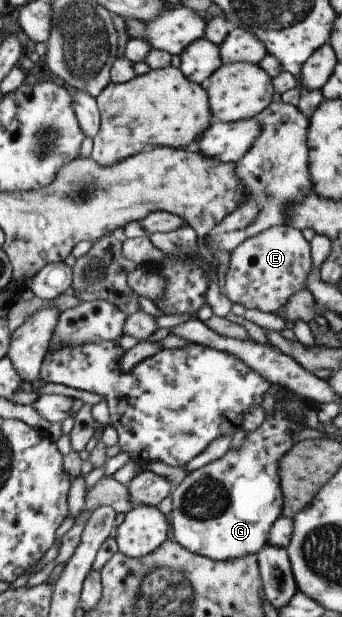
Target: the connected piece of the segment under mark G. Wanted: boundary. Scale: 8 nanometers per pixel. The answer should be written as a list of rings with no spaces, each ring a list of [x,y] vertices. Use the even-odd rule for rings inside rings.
[[[282,388],[273,400],[272,415],[265,417],[258,429],[246,432],[240,449],[228,449],[220,459],[185,475],[170,493],[170,531],[178,545],[213,561],[255,555],[266,546],[268,531],[280,518],[282,507],[278,459],[292,447],[292,435],[305,428],[302,400]]]

